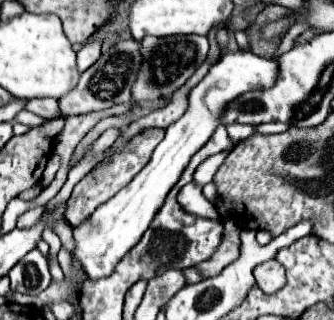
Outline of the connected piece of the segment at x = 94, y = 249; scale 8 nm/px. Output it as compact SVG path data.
M226 50L220 56L220 60L210 68L204 80L190 92L190 106L186 114L166 128L166 136L156 146L150 162L134 176L134 180L128 186L124 186L106 204L98 206L94 214L86 218L86 222L74 228L76 240L74 258L80 262L84 274L90 280L110 276L116 264L140 242L144 232L150 228L156 212L162 208L168 192L188 166L190 158L200 150L200 146L208 142L210 134L214 134L216 126L220 124L218 118L222 116L226 104L248 90L272 86L274 78L278 76L276 70L278 70L276 60L260 58L250 50L236 50L236 52Z

